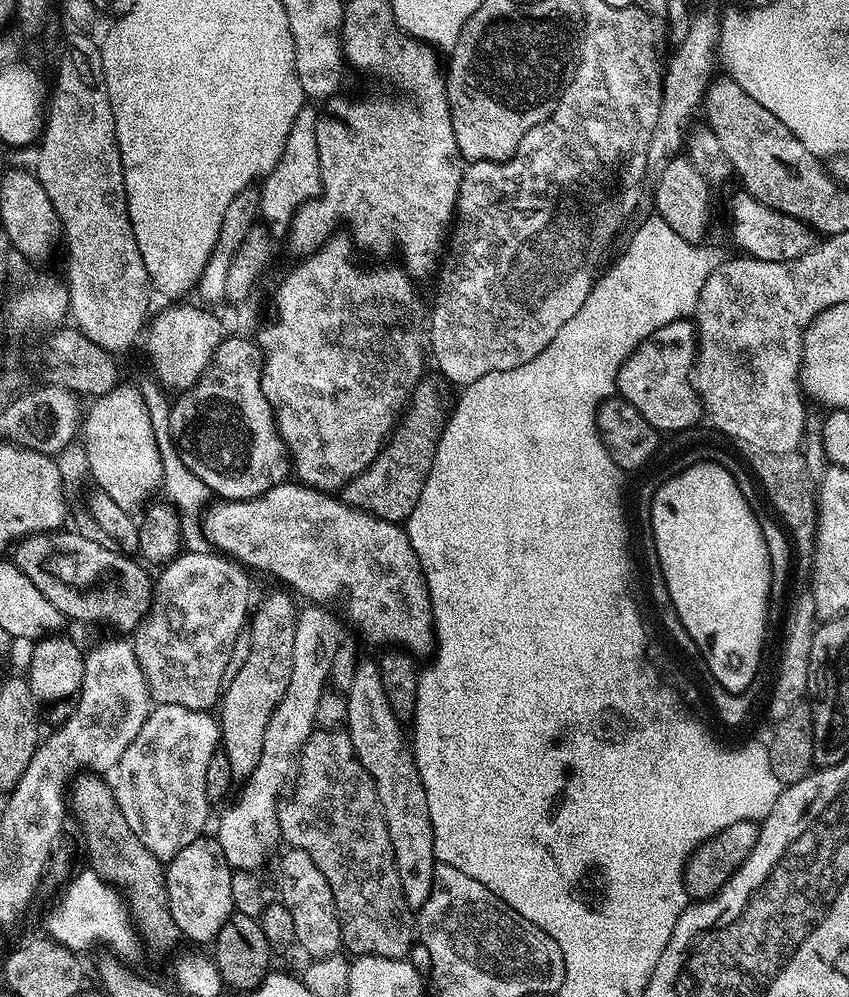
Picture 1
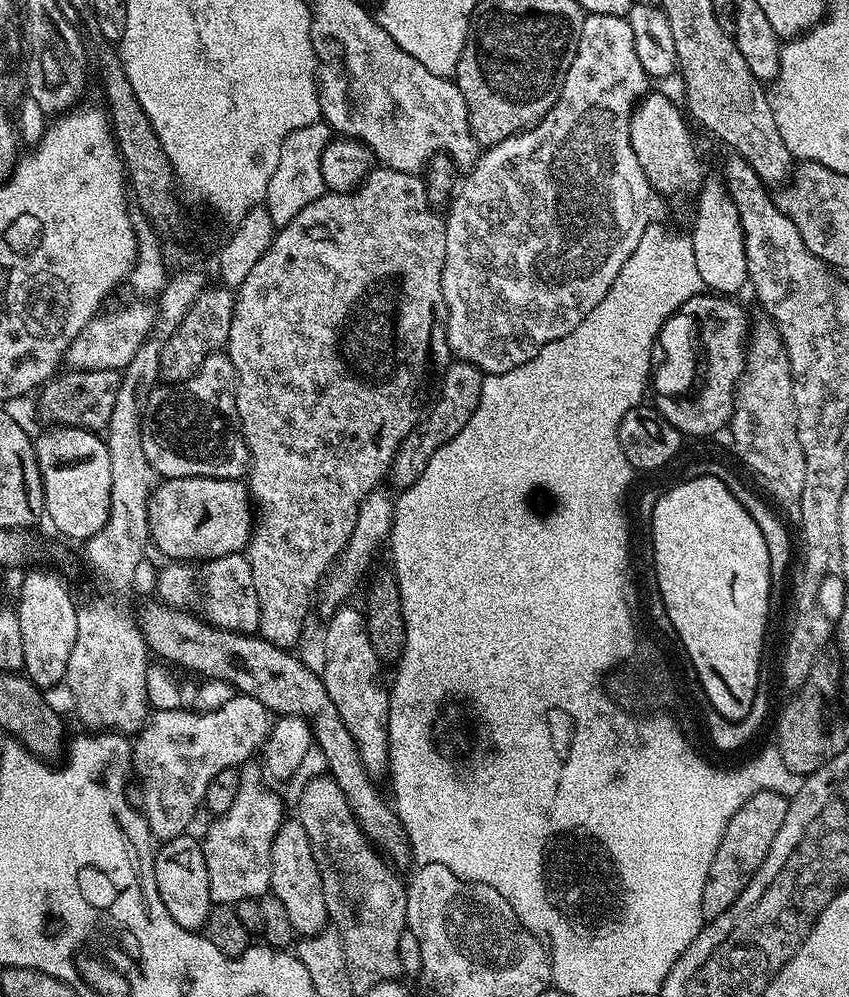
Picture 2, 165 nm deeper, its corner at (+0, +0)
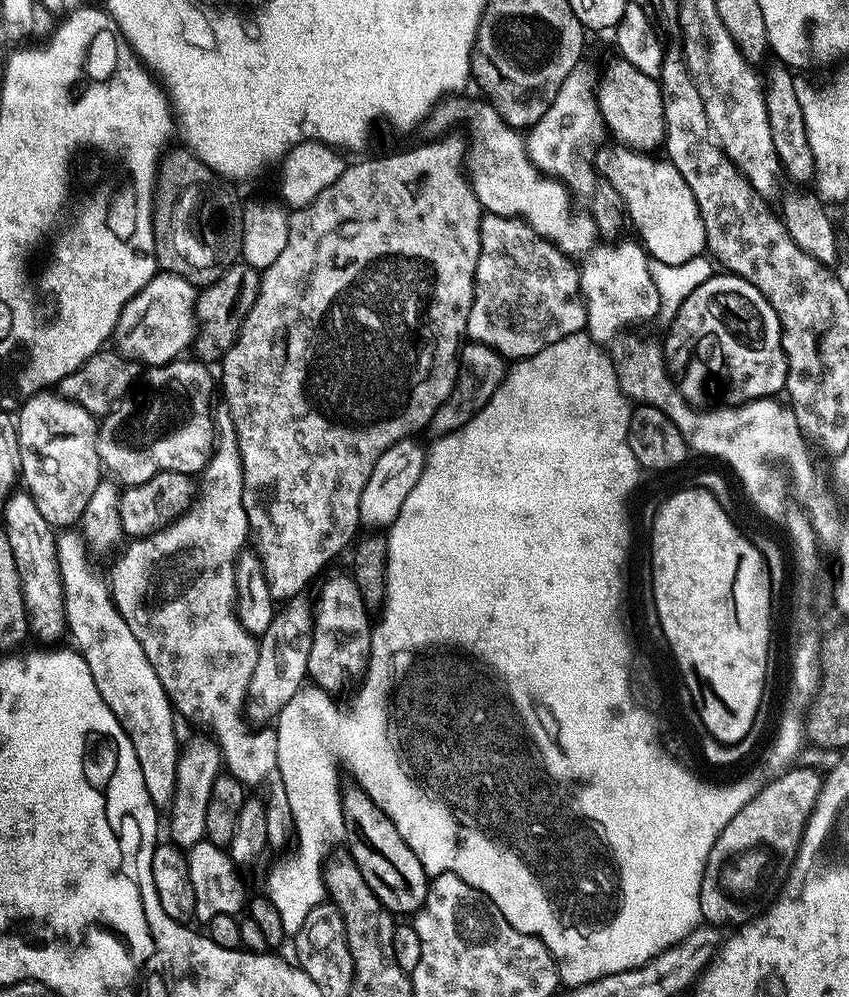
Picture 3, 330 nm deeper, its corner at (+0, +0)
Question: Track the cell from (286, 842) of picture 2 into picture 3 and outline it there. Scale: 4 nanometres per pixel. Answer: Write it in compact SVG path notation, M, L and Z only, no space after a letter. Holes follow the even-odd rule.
M217 407L214 412L214 447L212 456L208 459L202 472L199 473L198 483L194 488L192 503L185 509L184 513L172 524L167 524L162 530L158 530L149 536L132 538L127 541L128 545L120 552L120 557L112 564L112 569L106 573L106 581L108 590L111 593L112 601L116 606L118 614L125 619L127 626L138 642L141 643L142 650L145 651L146 658L149 659L150 665L154 668L154 673L161 679L161 684L165 688L169 702L173 709L180 714L191 714L196 712L194 717L197 725L205 724L209 728L211 735L217 747L220 748L220 758L223 767L226 769L227 775L235 778L238 783L243 784L245 789L252 790L257 788L259 799L262 801L266 814L266 834L268 835L269 845L275 846L280 844L284 839L289 839L290 833L293 831L292 815L290 814L290 802L286 802L286 786L282 786L282 774L278 770L278 742L276 741L275 731L271 727L264 726L261 732L252 732L253 725L250 723L249 717L246 715L246 705L248 703L248 687L250 680L254 674L254 666L258 666L258 654L262 651L257 637L251 636L244 628L242 622L236 612L236 561L240 558L240 553L245 551L247 542L250 540L250 529L248 519L246 518L246 510L242 502L242 494L244 493L244 471L242 470L242 462L240 461L240 451L238 450L238 442L236 441L236 431L234 430L234 422L232 416L228 413L227 407Z

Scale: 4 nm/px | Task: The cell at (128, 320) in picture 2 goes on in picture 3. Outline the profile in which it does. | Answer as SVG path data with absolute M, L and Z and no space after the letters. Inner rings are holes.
M158 272L123 308L113 332L117 351L147 367L160 367L179 359L185 353L183 351L195 343L197 295L197 287L189 279L170 272Z

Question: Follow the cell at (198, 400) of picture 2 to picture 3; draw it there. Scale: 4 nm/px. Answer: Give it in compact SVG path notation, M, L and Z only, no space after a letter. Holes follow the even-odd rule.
M187 358L174 359L168 364L164 364L160 367L149 367L147 371L143 373L138 386L133 387L132 391L129 392L124 399L116 401L116 403L112 405L112 409L109 410L109 412L104 413L102 419L99 421L96 430L96 449L98 450L98 458L100 459L103 471L107 473L117 485L131 486L134 484L141 484L142 482L146 482L146 478L154 478L154 474L158 474L159 472L198 474L202 472L205 465L208 464L208 459L212 456L214 447L214 414L212 411L212 384L214 388L214 376L213 373L212 376L208 373L211 372L209 365L195 358L186 359Z

